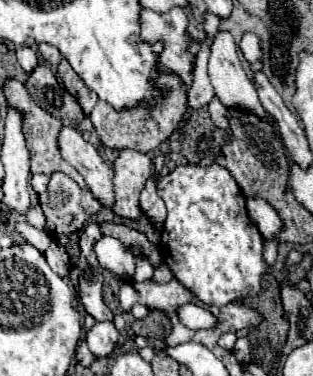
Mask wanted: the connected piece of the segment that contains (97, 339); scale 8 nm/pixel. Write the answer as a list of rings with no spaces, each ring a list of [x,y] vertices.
[[[102,321],[102,323],[96,323],[88,333],[86,333],[86,341],[88,341],[88,347],[90,351],[96,355],[96,357],[106,357],[118,343],[118,329],[114,327],[114,323],[110,321]]]

